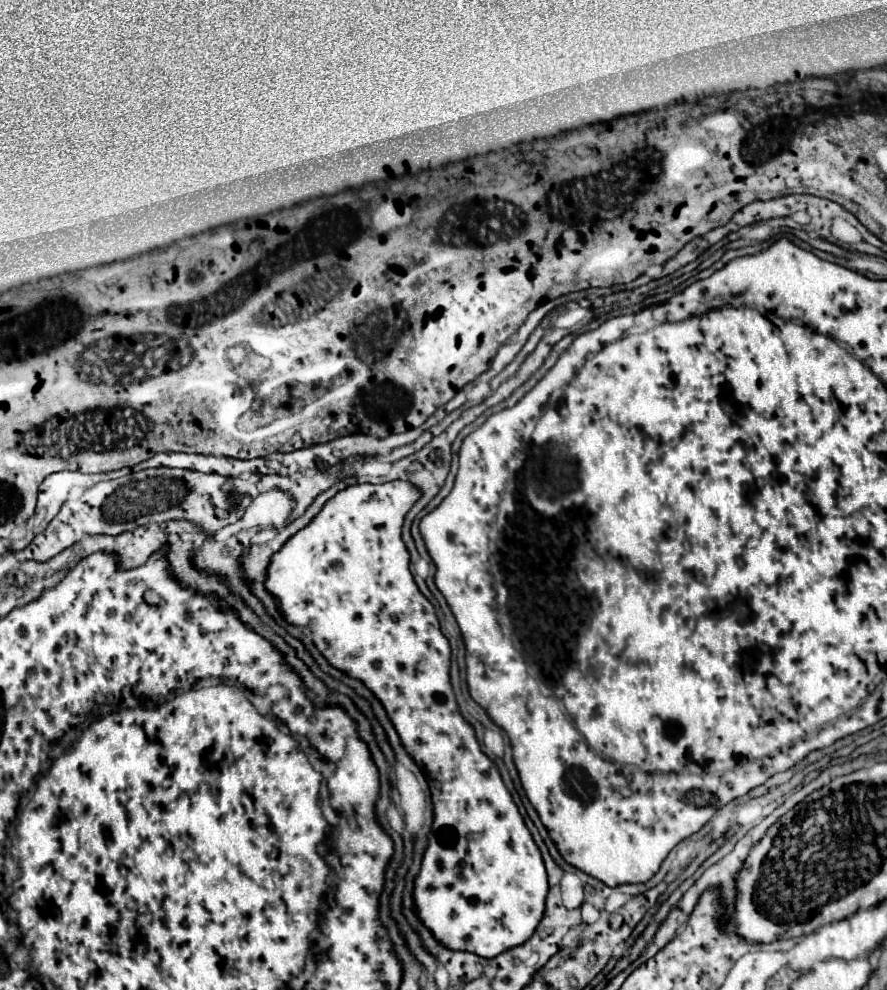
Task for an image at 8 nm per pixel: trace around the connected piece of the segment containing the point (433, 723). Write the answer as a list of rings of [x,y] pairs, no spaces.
[[[401,479],[381,485],[357,483],[345,487],[323,505],[307,527],[299,529],[273,553],[265,589],[275,597],[287,623],[311,629],[313,643],[329,665],[359,679],[383,703],[405,751],[431,779],[433,825],[421,869],[413,883],[415,913],[417,905],[425,901],[417,917],[447,949],[495,957],[505,949],[523,945],[533,935],[545,911],[549,883],[541,851],[525,827],[495,763],[481,751],[473,727],[459,715],[449,683],[449,641],[441,633],[435,607],[419,591],[409,571],[409,551],[401,539],[401,527],[407,511],[421,495],[419,487]]]

